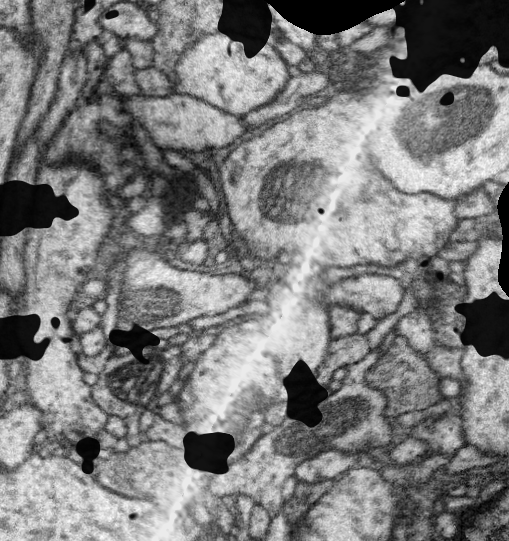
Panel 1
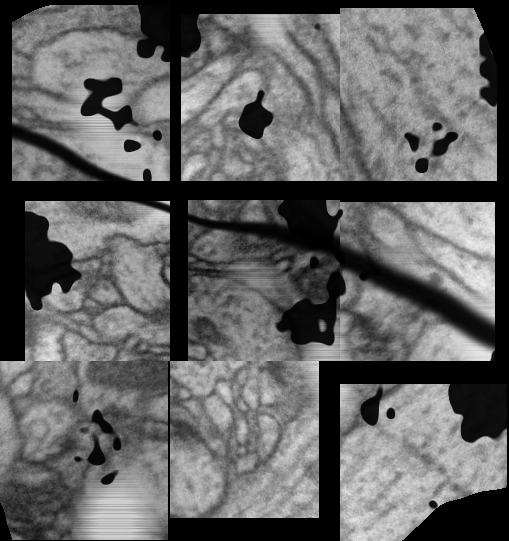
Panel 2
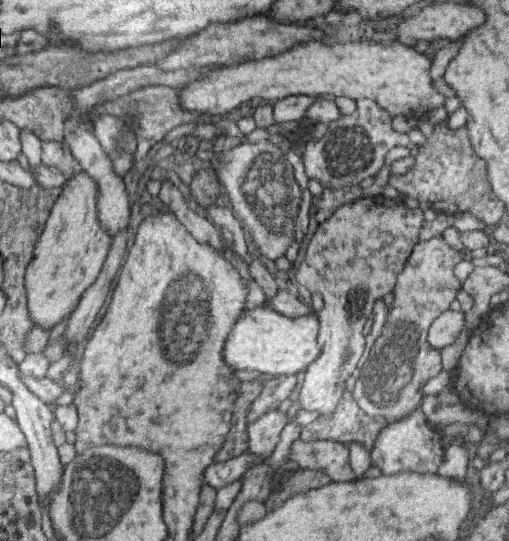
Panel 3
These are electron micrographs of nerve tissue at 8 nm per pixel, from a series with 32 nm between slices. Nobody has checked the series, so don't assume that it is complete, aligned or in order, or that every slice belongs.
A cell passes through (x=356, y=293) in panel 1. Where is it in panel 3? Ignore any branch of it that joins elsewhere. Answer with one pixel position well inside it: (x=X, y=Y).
(x=265, y=434)

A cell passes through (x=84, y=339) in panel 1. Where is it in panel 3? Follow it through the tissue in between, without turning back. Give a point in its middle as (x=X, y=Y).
(x=323, y=112)

